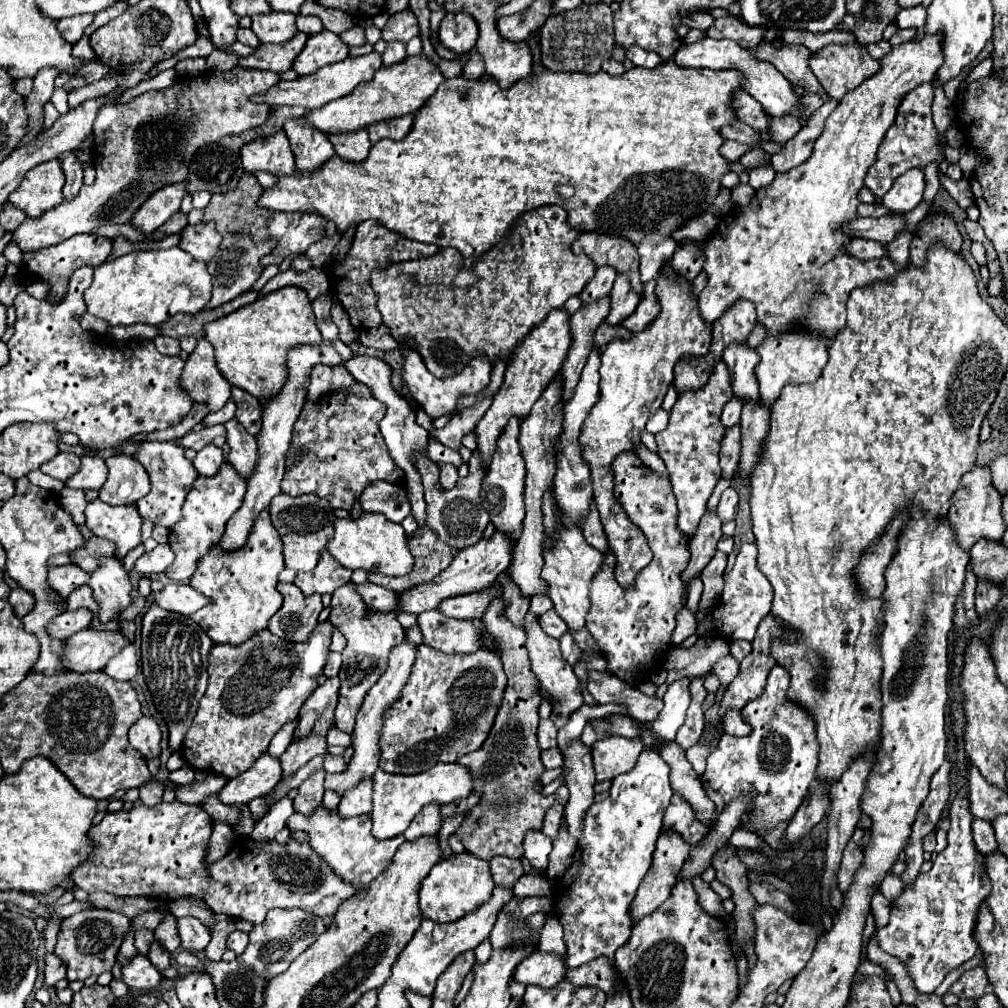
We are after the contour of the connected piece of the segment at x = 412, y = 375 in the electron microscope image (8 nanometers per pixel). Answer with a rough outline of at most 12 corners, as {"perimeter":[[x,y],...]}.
{"perimeter":[[409,349],[403,379],[431,417],[455,413],[459,399],[481,393],[493,363],[485,351],[461,373],[435,377]]}

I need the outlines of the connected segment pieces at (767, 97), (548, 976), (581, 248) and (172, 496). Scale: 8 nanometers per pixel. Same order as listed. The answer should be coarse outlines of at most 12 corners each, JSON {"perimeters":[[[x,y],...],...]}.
{"perimeters":[[[731,39],[679,47],[681,67],[735,69],[773,117],[803,109],[771,63]],[[535,951],[515,969],[523,985],[555,987],[567,973],[561,955]],[[579,235],[575,253],[611,265],[643,293],[637,247],[619,235]],[[139,441],[139,515],[171,529],[199,475],[175,443]]]}

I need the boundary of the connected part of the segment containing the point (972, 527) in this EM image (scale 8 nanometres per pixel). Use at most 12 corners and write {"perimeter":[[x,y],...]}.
{"perimeter":[[975,465],[951,497],[949,521],[969,551],[1001,539],[1001,495]]}

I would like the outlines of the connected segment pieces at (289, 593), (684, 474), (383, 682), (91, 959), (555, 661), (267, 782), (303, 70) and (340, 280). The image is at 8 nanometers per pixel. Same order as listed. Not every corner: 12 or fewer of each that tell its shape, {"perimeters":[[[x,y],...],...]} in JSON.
{"perimeters":[[[279,583],[283,605],[269,631],[305,641],[323,609],[321,595],[305,597],[293,583]],[[727,365],[685,391],[657,455],[693,537],[721,479],[721,411],[733,397]],[[415,647],[391,649],[387,671],[371,687],[353,731],[345,773],[325,789],[345,793],[379,767],[379,723],[411,673]],[[87,909],[65,917],[55,953],[67,981],[111,971],[127,915]],[[525,615],[525,647],[541,687],[559,699],[551,721],[561,729],[585,701],[559,641]],[[263,753],[229,779],[219,801],[241,807],[267,795],[281,779],[277,757]],[[323,29],[293,61],[297,75],[343,61],[349,47]],[[373,219],[331,265],[337,299],[357,331],[381,325],[375,267],[435,255]]]}

